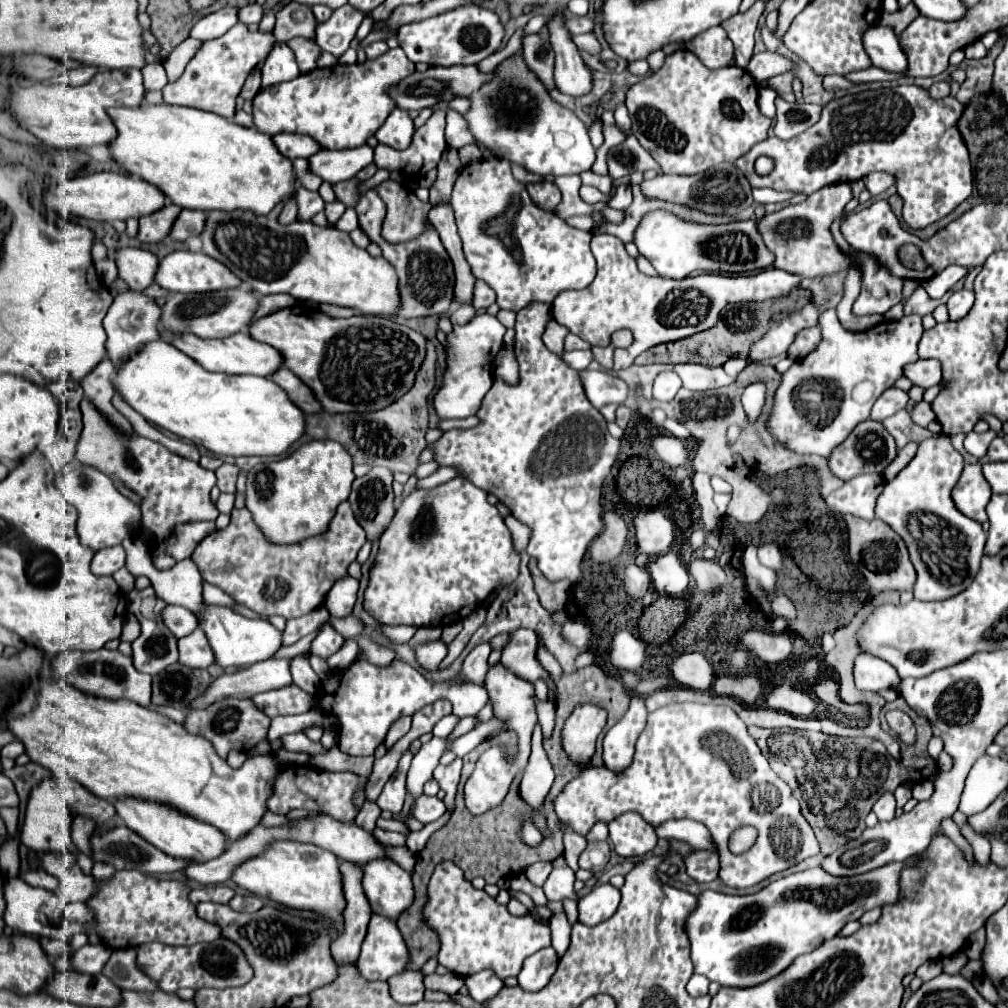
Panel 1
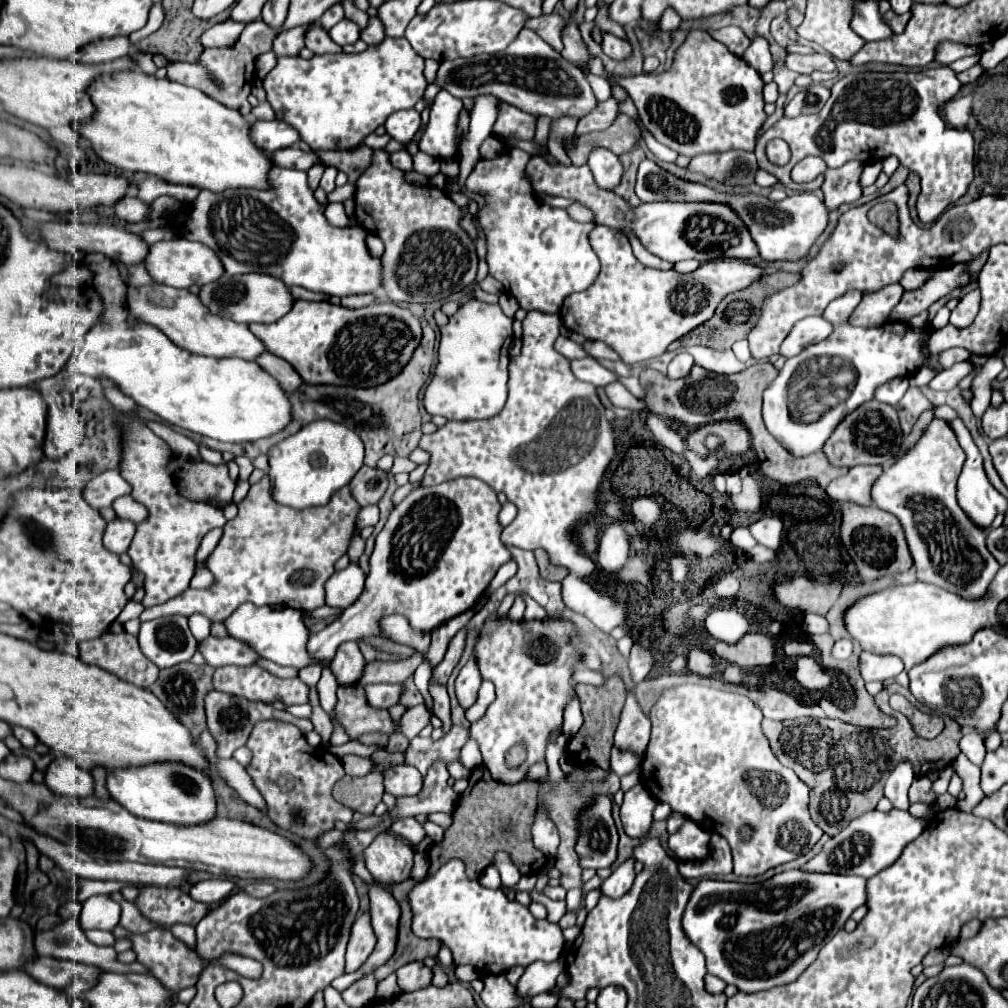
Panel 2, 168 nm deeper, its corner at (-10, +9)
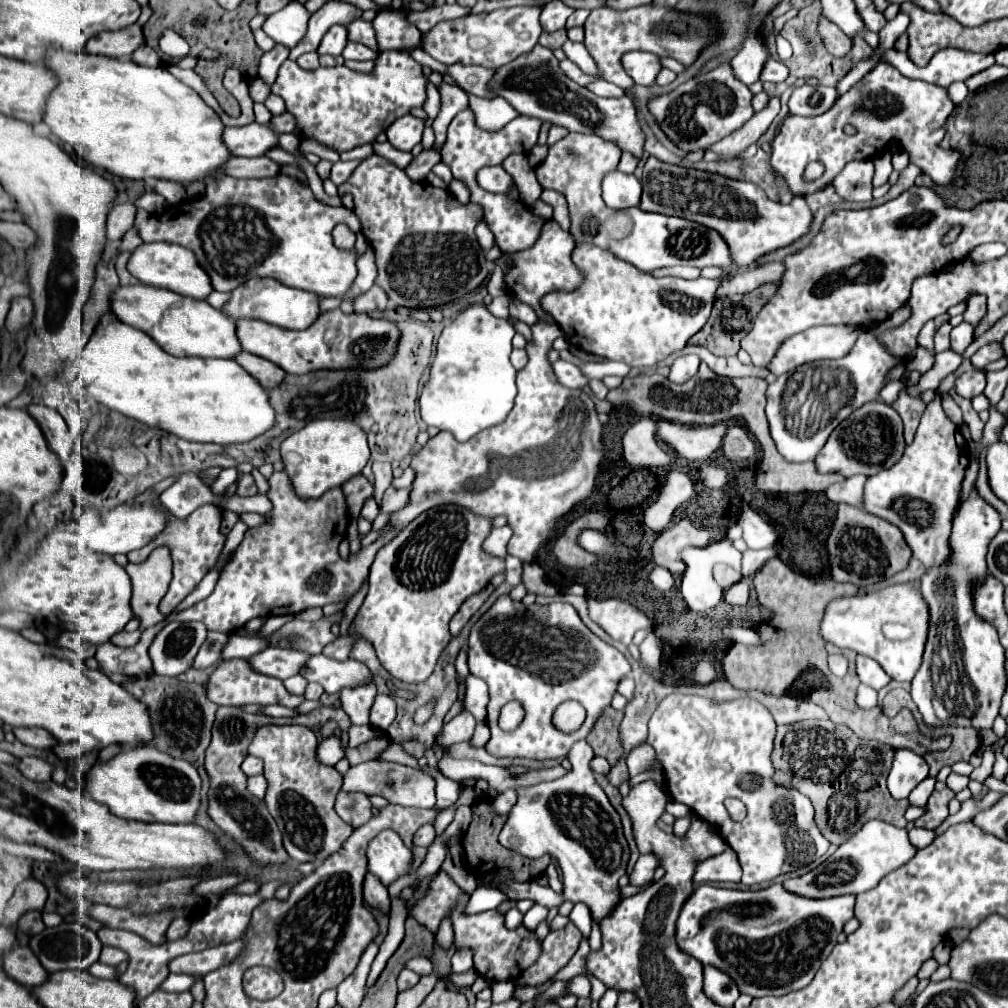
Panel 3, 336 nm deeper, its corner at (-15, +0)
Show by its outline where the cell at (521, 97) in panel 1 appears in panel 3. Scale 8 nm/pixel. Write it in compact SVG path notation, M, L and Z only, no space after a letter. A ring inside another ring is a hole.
M610 171L602 179L602 199L612 209L626 209L640 203L640 183L634 175Z

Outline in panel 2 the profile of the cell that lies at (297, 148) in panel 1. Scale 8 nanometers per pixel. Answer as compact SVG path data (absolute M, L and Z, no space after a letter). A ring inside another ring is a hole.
M255 120L251 122L251 140L257 148L271 154L275 150L295 146L299 142L299 134L281 120Z

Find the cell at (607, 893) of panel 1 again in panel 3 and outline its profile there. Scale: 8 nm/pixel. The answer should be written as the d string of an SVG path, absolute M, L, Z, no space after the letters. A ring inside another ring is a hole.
M640 855L638 861L636 861L636 865L634 865L634 871L628 875L630 885L634 885L634 887L642 887L642 885L650 883L656 867L658 867L656 855Z

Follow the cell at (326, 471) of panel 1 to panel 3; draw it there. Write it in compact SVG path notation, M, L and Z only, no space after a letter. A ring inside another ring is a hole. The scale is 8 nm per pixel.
M316 419L308 423L304 429L282 441L280 453L284 461L284 471L288 473L296 495L304 501L320 499L326 491L342 487L348 479L360 475L370 459L366 433L350 421L332 419Z

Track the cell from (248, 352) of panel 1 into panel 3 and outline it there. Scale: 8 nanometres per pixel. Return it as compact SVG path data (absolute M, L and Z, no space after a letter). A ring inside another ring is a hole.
M132 285L116 289L112 297L112 311L120 321L148 333L164 351L172 353L174 357L234 359L242 353L234 321L228 321L222 311L214 309L206 301L180 297L178 293L172 293L168 289Z

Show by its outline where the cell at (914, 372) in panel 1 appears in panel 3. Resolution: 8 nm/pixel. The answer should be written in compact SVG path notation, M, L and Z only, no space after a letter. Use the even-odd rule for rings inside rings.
M988 343L984 347L980 347L972 357L970 357L970 363L976 367L976 369L984 369L988 363L996 361L1002 357L1002 347L1000 343Z

